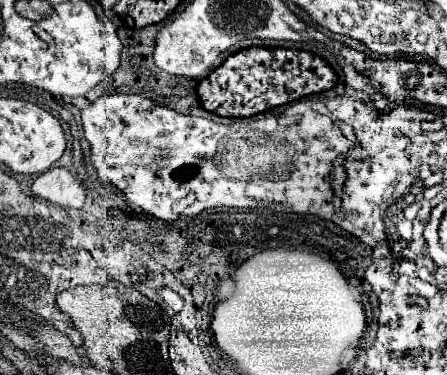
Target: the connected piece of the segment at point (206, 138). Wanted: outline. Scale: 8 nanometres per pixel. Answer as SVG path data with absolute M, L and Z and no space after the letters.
M109 94L95 100L89 108L81 112L83 138L91 146L91 162L95 168L109 168L109 184L117 186L129 200L129 204L139 206L143 212L157 220L177 220L179 216L195 216L203 210L213 208L271 208L277 212L297 212L313 214L317 218L329 220L333 214L331 198L333 192L325 182L325 174L337 156L351 150L351 142L341 134L341 130L331 122L331 118L321 116L311 110L311 102L301 100L289 106L289 116L293 122L279 124L275 116L253 116L235 118L225 124L225 156L223 162L215 162L219 152L219 132L223 126L199 116L185 116L175 110L157 106L153 100L137 94Z

